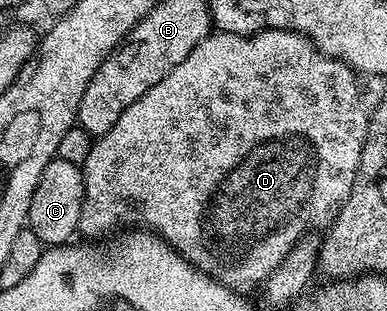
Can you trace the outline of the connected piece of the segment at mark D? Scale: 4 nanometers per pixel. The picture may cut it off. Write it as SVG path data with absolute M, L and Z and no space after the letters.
M265 29L263 33L253 33L251 37L243 37L242 35L234 35L233 33L222 33L213 31L208 34L206 39L202 39L202 43L198 43L198 47L194 47L194 51L190 51L190 55L186 55L186 59L182 59L182 63L178 63L178 67L174 67L174 71L170 71L170 75L166 75L166 79L162 79L162 83L154 83L154 87L150 87L150 91L146 91L146 95L142 95L134 103L130 103L130 107L126 107L126 111L122 111L122 115L118 115L118 123L114 123L114 127L110 127L110 131L106 131L102 136L95 138L88 146L88 154L82 166L84 170L84 202L82 203L82 219L80 220L79 232L85 233L88 239L104 239L107 233L112 233L115 229L119 231L128 231L133 227L139 227L144 231L159 233L169 245L182 254L190 262L201 269L204 273L208 273L215 281L220 281L223 285L237 291L249 291L267 281L268 276L284 262L286 257L290 255L290 251L297 243L303 241L309 236L312 229L323 230L325 227L331 226L336 220L336 215L340 211L341 205L347 201L348 196L352 193L352 188L356 182L356 173L360 170L360 160L362 159L362 147L364 140L368 134L368 118L369 110L364 110L364 101L360 98L360 85L357 74L344 61L340 61L336 57L328 57L316 44L309 41L303 33L292 33L289 29Z

